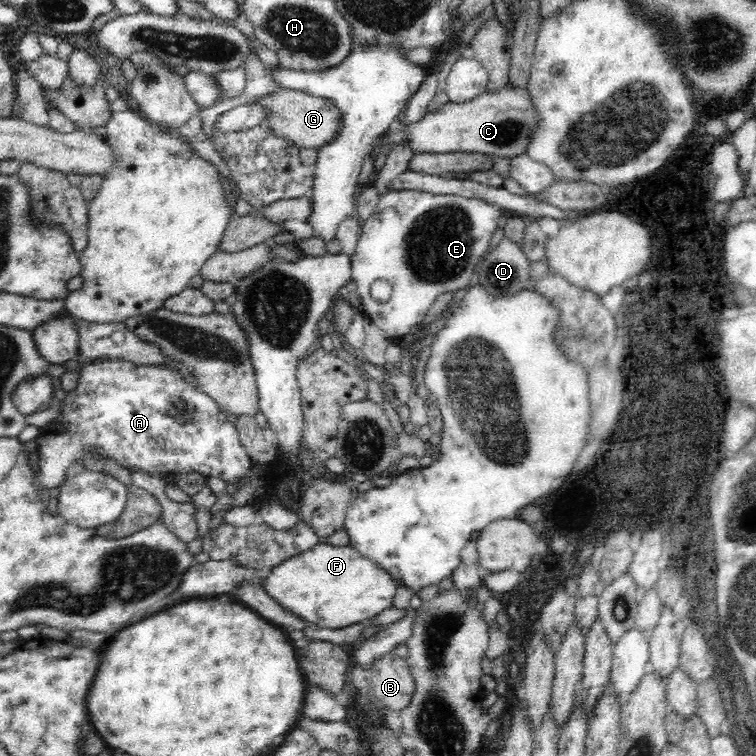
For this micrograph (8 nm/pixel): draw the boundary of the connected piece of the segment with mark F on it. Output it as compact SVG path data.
M320 542L316 543L316 546L311 547L310 550L303 551L302 554L298 554L292 556L292 558L286 559L282 564L275 566L270 569L270 574L265 578L264 585L260 585L272 599L276 599L276 603L280 603L282 607L286 607L286 609L292 611L292 613L296 614L296 617L300 617L304 619L304 621L308 621L308 623L312 623L319 627L326 628L344 628L345 626L350 626L356 623L362 623L367 619L374 618L377 614L380 614L385 608L392 607L392 598L394 598L394 594L396 594L396 590L398 590L398 583L387 571L384 567L375 563L373 559L366 558L360 552L357 552L353 547L348 545L345 546L334 546L333 543Z

